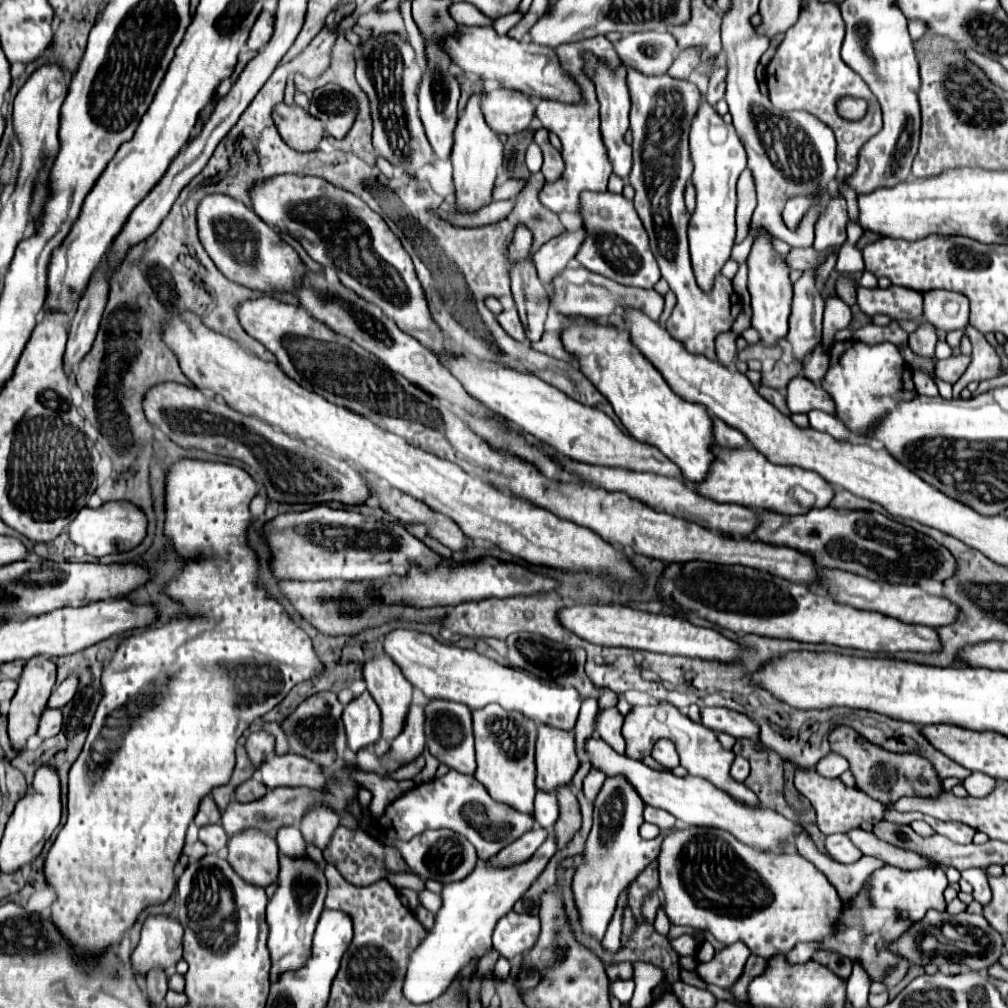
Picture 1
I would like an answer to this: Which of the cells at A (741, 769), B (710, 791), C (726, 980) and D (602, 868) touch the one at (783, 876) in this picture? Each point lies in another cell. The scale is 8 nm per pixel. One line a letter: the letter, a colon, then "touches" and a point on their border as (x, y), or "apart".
A: apart
B: touches (737, 839)
C: touches (743, 943)
D: touches (661, 844)

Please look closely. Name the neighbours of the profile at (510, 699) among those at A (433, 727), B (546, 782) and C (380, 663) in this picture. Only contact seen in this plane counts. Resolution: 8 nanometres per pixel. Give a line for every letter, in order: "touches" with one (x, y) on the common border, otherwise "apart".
A: touches (452, 701)
B: touches (554, 727)
C: touches (400, 670)

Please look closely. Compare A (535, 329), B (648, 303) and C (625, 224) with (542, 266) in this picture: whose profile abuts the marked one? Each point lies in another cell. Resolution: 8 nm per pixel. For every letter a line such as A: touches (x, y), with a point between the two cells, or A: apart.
A: touches (534, 270)
B: touches (559, 274)
C: touches (580, 245)

